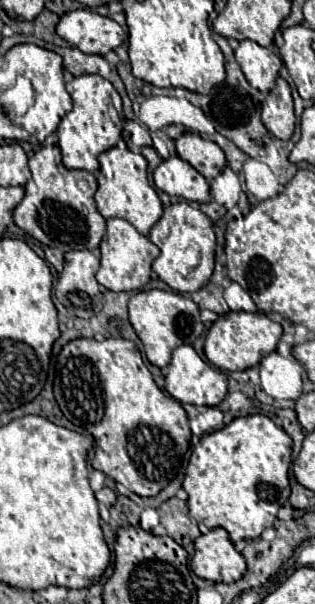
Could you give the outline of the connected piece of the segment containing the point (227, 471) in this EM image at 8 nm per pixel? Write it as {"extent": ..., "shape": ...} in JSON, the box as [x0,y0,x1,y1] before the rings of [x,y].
{"extent":[183,414,291,542],"shape":[[[263,414],[235,418],[223,430],[205,434],[189,458],[183,490],[189,494],[187,504],[191,518],[199,524],[205,524],[207,528],[217,526],[225,528],[233,542],[245,538],[259,538],[263,530],[273,526],[279,508],[287,502],[291,494],[289,466],[291,466],[291,436],[283,428],[279,428],[271,418]]]}

